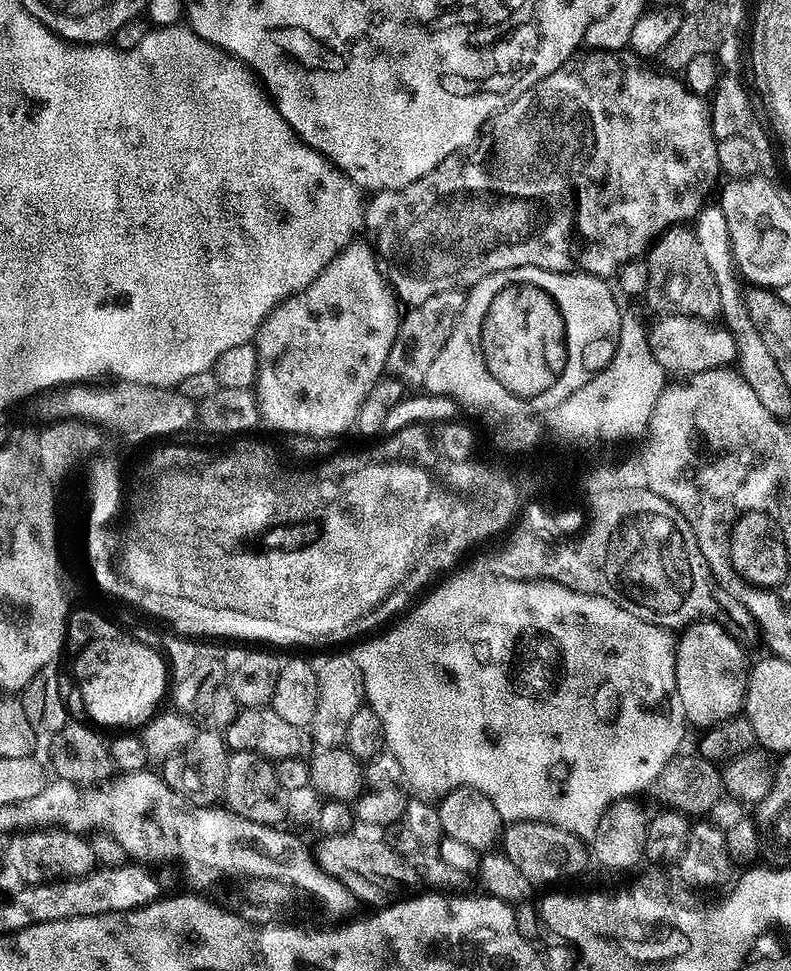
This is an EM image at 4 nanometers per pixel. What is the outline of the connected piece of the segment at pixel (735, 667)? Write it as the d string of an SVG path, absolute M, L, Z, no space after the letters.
M703 619L688 625L679 633L676 642L676 696L684 711L685 721L697 730L712 728L718 722L741 715L744 711L744 699L748 693L748 669L750 659L744 653L745 645L735 640L726 629L715 620Z

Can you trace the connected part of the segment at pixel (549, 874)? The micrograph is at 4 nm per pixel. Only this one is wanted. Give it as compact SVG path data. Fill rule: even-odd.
M515 821L504 830L500 846L502 853L533 886L552 884L560 878L576 876L590 864L590 852L583 841L568 831L548 823Z

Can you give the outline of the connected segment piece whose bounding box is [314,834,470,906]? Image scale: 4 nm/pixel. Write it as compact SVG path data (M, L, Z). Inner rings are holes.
M349 834L333 836L321 839L320 849L315 849L314 856L318 861L321 871L327 876L332 876L339 884L344 886L352 896L355 896L361 905L376 904L372 906L387 906L397 898L405 894L417 891L416 884L424 883L424 886L436 886L441 880L443 887L448 890L460 890L467 880L469 873L462 870L454 870L451 866L440 864L438 870L440 876L432 868L420 868L415 859L398 854L390 850L390 846L383 839L367 840L364 836Z

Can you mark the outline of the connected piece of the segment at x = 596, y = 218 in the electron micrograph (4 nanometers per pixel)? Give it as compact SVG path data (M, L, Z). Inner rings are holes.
M588 54L585 60L577 59L575 62L563 64L558 70L554 70L554 74L539 80L533 88L526 90L526 94L522 94L517 100L510 102L510 106L493 116L483 133L485 136L477 142L476 149L474 144L467 154L447 156L445 160L438 162L438 166L434 166L434 170L430 170L430 174L418 178L418 182L398 190L377 192L365 203L363 227L366 232L368 228L372 235L370 244L375 255L383 263L385 260L396 267L387 270L386 280L401 305L421 304L426 302L426 298L434 298L434 294L442 294L446 290L467 290L490 274L515 268L541 268L547 272L578 272L612 278L626 262L643 257L652 247L652 241L666 229L683 225L700 213L706 203L704 194L708 186L715 176L721 175L716 149L717 138L710 126L709 105L705 97L689 92L675 75L658 76L623 60L624 58L620 54Z

